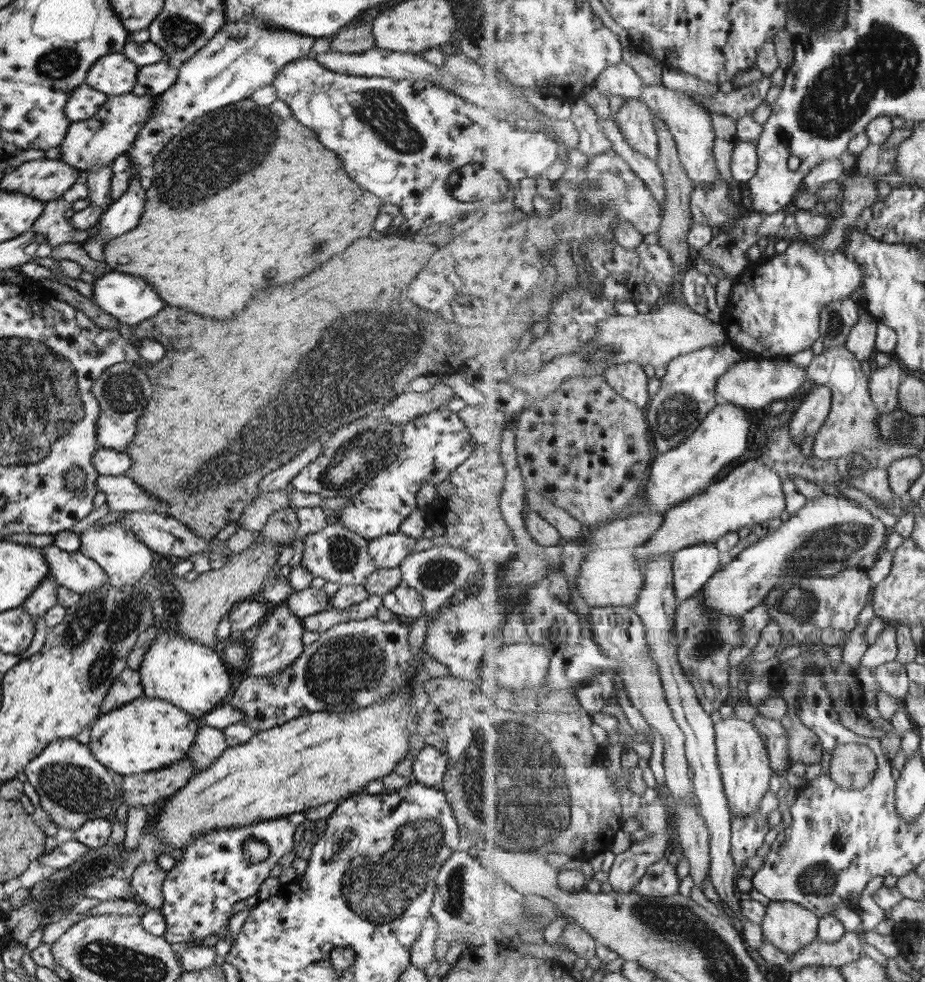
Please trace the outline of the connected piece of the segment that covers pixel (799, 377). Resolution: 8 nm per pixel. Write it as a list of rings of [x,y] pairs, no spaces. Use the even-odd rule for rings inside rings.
[[[788,356],[774,361],[769,358],[748,358],[735,363],[716,384],[718,398],[722,402],[733,403],[747,410],[769,406],[776,400],[785,400],[795,394],[805,380],[809,379],[807,368],[799,367]]]

